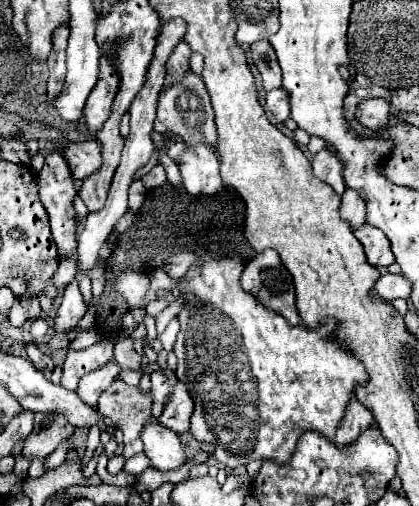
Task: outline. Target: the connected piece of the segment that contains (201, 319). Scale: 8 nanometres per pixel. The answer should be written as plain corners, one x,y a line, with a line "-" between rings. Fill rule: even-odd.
200,248
196,250
196,256
200,258
200,262
194,262
186,276
178,282
178,290
180,290
180,296
184,296
184,308
178,312
178,322
180,322
180,332
178,332
178,338
176,338
176,344
174,344
174,354
178,356
178,370
176,370
176,376
180,380
184,380
188,384
188,390
192,392
194,396
194,414
192,414
192,428
190,432
194,434
194,438
198,442
202,440
208,440
214,444
216,452
216,460
226,466
226,468
236,468
240,464
248,464
250,460
276,460
280,464
288,462
294,454
294,446
298,442
298,438
302,436
302,432
306,430
316,430
320,434
324,434
328,440
334,440
334,434
336,434
336,428
340,424
340,420
344,418
344,408
348,406
348,400
350,400
350,394
354,392
354,386
356,384
366,384
366,370
364,370
364,364
350,352
346,350
340,342
332,340
328,334
336,334
336,318
324,318
320,320
318,328
304,328
304,324
298,324
298,326
290,326
288,320
284,316
280,316
278,312
262,306
254,294
242,290
240,286
240,276
244,272
244,262
240,256
220,256
220,254
214,254
210,252
208,248

